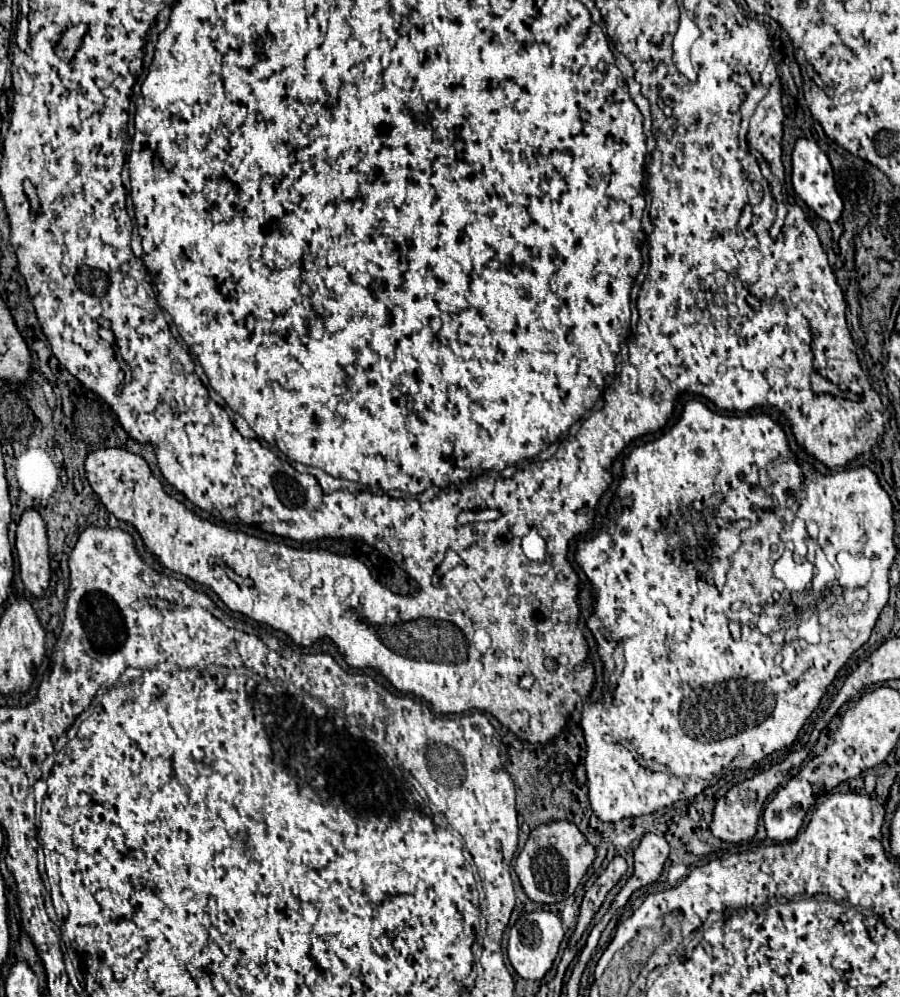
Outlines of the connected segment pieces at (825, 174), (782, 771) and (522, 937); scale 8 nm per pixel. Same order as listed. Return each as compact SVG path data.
M803 137L803 139L797 139L791 159L793 159L791 183L793 183L795 193L821 219L837 221L841 217L841 211L843 211L843 201L841 201L841 197L839 197L839 193L835 189L835 177L833 177L833 169L831 169L831 163L829 163L827 155L819 149L819 145L815 141L809 141L809 139Z
M815 737L809 739L809 743L801 749L801 751L795 751L791 753L785 761L773 765L771 769L751 777L751 779L745 779L741 783L737 783L735 787L731 787L715 805L715 811L713 811L713 821L711 821L711 831L715 837L719 837L721 841L729 841L729 843L739 843L739 841L745 841L745 839L751 839L755 833L757 833L757 825L759 825L759 815L761 815L761 809L763 809L763 803L765 799L769 797L769 793L783 783L785 775L795 767L795 765L801 765L801 761L809 755L809 749L813 745Z
M549 909L523 913L509 931L507 955L509 955L513 969L523 979L531 979L531 981L543 979L545 973L551 969L557 953L559 953L559 945L563 941L563 935L565 935L565 931L563 931L563 925L561 925L561 919L557 913L553 913Z

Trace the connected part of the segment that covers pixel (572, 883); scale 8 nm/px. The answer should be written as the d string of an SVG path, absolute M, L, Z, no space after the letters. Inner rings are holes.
M549 821L537 825L515 861L515 873L529 899L537 903L557 903L573 895L585 871L595 861L595 847L571 821Z

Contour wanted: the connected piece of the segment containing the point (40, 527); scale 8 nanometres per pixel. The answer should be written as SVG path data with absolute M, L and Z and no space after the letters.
M27 509L17 523L17 555L25 589L41 597L49 587L47 527L37 509Z

